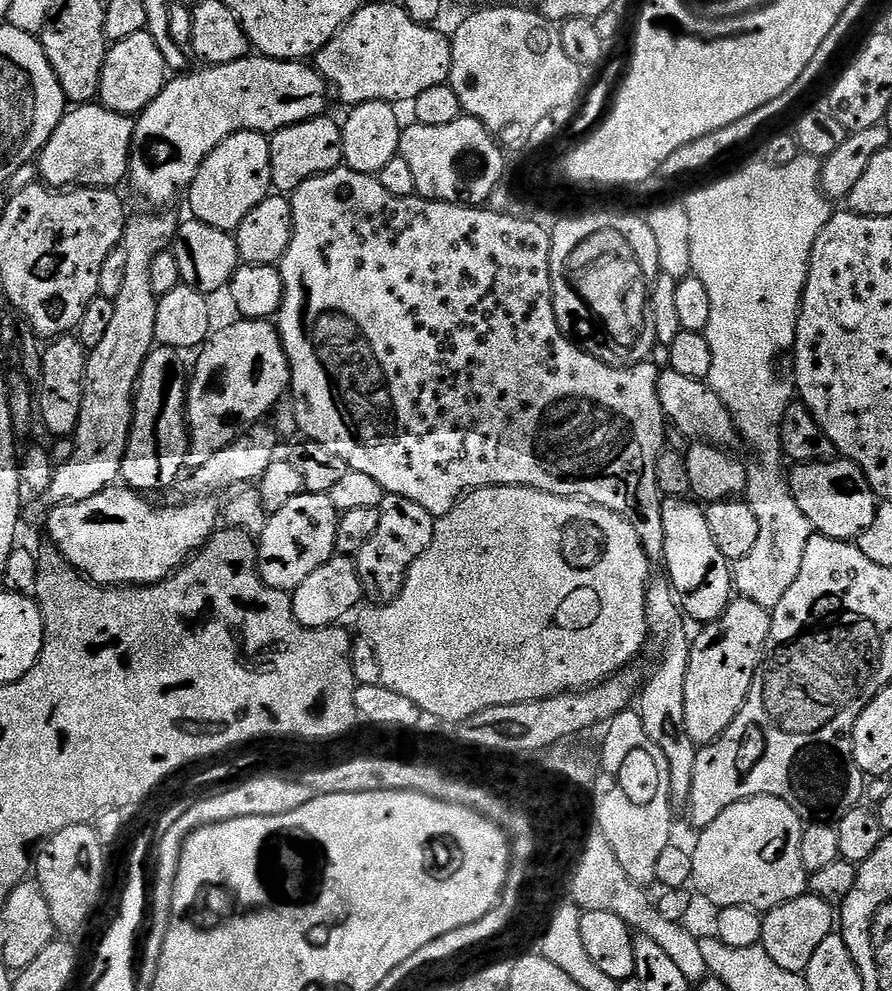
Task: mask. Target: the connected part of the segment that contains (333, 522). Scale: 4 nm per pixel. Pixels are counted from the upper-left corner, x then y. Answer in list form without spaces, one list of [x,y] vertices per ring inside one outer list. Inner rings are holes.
[[[305,491],[298,498],[290,498],[282,510],[271,513],[256,546],[256,569],[262,582],[274,590],[295,592],[318,566],[336,555],[339,521],[336,507],[322,492]]]

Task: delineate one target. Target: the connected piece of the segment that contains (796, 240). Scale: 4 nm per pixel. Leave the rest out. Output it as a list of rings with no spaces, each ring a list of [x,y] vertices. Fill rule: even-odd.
[[[803,154],[796,156],[794,162],[777,168],[757,162],[709,188],[690,193],[688,201],[684,200],[682,204],[690,220],[691,275],[697,276],[702,286],[706,286],[706,294],[710,294],[710,322],[703,330],[710,342],[712,359],[706,383],[718,398],[722,398],[736,423],[739,439],[757,448],[756,464],[747,465],[746,499],[750,510],[754,511],[754,518],[758,518],[758,542],[746,558],[735,561],[734,588],[743,599],[758,602],[758,606],[769,610],[776,608],[778,602],[782,602],[782,594],[794,586],[794,578],[798,578],[798,570],[802,570],[806,542],[810,542],[814,535],[806,514],[802,514],[798,502],[794,502],[786,472],[780,469],[780,427],[788,405],[793,403],[794,388],[791,383],[783,384],[776,377],[775,364],[776,359],[796,343],[796,323],[814,242],[834,214],[833,205],[820,186],[821,167],[817,157]]]

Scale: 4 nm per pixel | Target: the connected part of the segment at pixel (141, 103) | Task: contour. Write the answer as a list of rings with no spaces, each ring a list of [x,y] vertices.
[[[148,31],[130,34],[130,38],[115,41],[109,47],[102,66],[99,103],[123,116],[135,117],[154,98],[158,98],[169,76],[162,50],[158,50]]]

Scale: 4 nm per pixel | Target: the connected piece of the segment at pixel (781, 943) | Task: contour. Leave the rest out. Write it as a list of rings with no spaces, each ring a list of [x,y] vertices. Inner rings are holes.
[[[805,894],[786,902],[777,908],[769,908],[763,913],[762,938],[760,944],[782,966],[782,970],[790,970],[803,974],[810,966],[810,958],[814,958],[814,950],[822,943],[822,938],[833,935],[834,908],[822,898]]]

